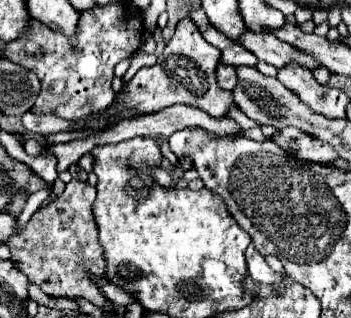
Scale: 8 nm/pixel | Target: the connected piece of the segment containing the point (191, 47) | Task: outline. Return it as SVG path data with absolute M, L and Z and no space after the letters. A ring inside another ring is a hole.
M183 18L179 20L173 38L169 40L165 54L161 54L157 58L155 66L145 66L141 68L133 80L129 82L129 86L125 86L115 98L121 100L121 106L117 110L111 112L111 116L103 116L95 122L89 122L87 128L105 128L109 120L115 118L115 114L127 110L127 108L137 108L139 112L159 112L165 106L173 106L173 104L187 104L187 106L195 106L201 108L205 112L209 112L211 116L225 116L227 110L233 106L233 96L231 92L219 88L217 84L217 64L221 62L221 52L211 46L209 42L205 42L205 38L201 36L201 32L197 30L197 26L193 24L191 18Z

